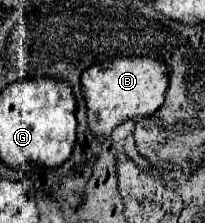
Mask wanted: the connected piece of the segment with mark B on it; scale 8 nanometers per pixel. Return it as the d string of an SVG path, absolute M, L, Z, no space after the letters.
M115 57L85 69L81 83L87 99L89 129L109 135L123 121L149 117L163 105L165 89L169 87L169 67L153 57Z

